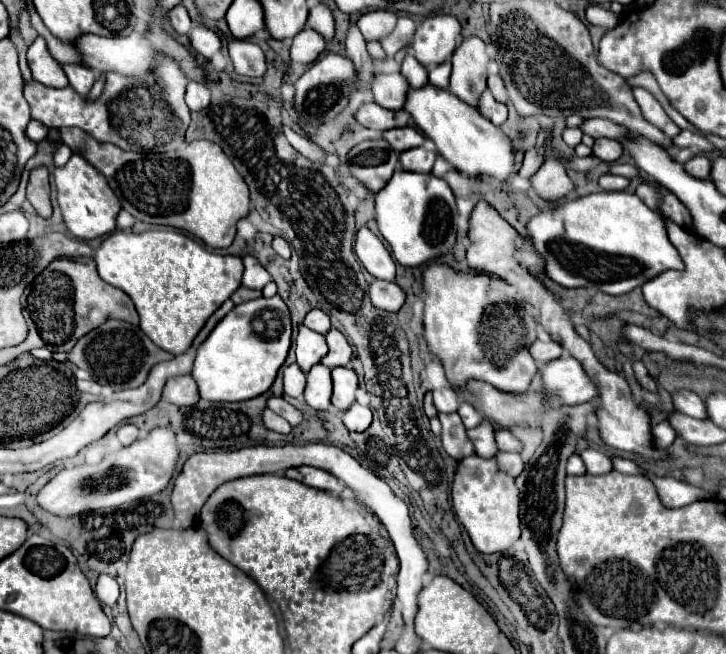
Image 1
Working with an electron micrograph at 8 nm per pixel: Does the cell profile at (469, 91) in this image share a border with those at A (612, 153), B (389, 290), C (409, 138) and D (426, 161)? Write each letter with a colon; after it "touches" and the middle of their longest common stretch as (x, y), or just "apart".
A: apart
B: apart
C: apart
D: apart

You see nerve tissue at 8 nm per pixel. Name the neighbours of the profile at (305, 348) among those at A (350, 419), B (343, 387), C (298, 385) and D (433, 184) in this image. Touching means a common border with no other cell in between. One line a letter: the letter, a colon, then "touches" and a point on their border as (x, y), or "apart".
A: apart
B: apart
C: touches (300, 368)
D: apart

